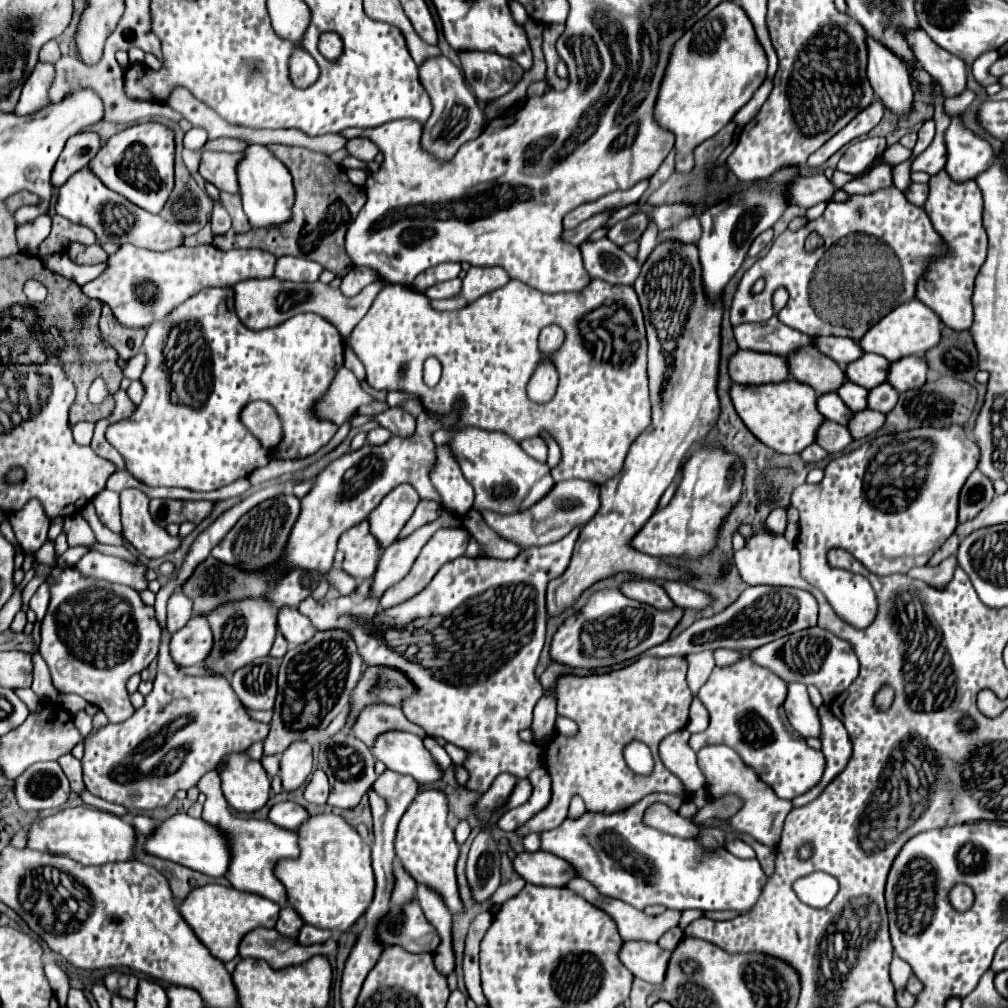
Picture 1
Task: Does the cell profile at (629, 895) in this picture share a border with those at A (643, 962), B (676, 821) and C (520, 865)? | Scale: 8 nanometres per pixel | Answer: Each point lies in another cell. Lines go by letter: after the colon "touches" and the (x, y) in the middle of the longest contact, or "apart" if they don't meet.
A: apart
B: touches (662, 830)
C: touches (561, 858)

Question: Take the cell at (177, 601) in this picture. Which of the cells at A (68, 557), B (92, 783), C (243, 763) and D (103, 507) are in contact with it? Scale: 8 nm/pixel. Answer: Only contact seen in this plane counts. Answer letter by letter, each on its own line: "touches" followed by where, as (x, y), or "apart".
A: apart
B: touches (166, 611)
C: apart
D: apart

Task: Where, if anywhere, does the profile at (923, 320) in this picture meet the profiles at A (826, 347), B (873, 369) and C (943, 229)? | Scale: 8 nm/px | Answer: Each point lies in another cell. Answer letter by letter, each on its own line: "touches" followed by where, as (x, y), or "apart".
A: touches (859, 347)
B: touches (877, 354)
C: touches (931, 310)

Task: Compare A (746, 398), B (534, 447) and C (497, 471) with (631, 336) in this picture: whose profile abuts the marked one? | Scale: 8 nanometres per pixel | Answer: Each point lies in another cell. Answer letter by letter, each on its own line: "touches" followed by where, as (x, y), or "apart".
A: apart
B: touches (528, 438)
C: touches (490, 430)

